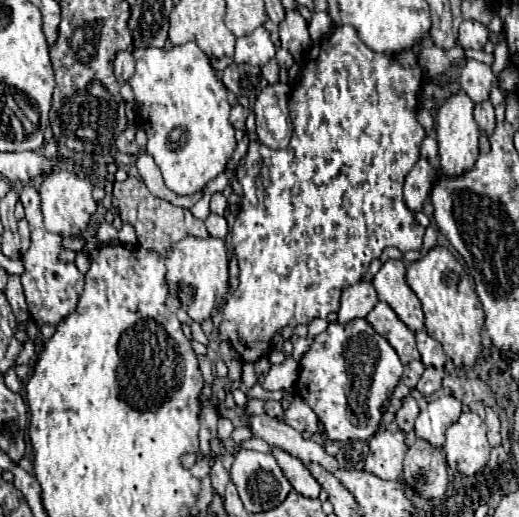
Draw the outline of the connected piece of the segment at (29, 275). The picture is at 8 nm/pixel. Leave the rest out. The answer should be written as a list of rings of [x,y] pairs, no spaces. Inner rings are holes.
[[[24,187],[20,193],[20,201],[26,209],[26,219],[30,223],[32,231],[32,243],[26,253],[22,253],[22,263],[24,263],[24,273],[22,273],[22,287],[28,303],[28,311],[38,327],[42,327],[46,321],[50,325],[58,325],[62,319],[74,313],[78,299],[84,291],[84,275],[76,269],[74,263],[64,263],[60,259],[62,251],[62,237],[54,233],[46,233],[42,213],[40,213],[40,201],[38,201],[38,191],[32,187]],[[46,305],[48,305],[48,317],[46,317]]]

